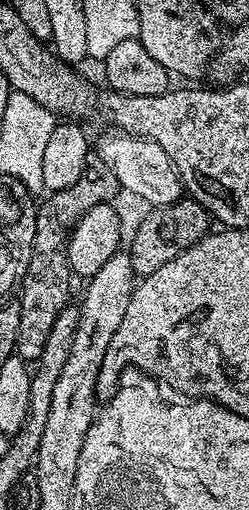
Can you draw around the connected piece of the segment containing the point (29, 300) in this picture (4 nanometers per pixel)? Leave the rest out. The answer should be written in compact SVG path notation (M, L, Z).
M94 157L86 162L85 171L81 173L79 180L75 180L75 184L71 184L71 188L52 191L48 195L49 199L45 203L42 201L38 205L37 219L35 220L35 240L31 248L31 260L27 264L27 272L21 277L19 283L21 295L16 299L19 304L19 336L17 337L16 357L36 360L43 352L43 344L47 344L47 336L51 336L51 324L55 324L59 312L70 301L69 236L74 228L76 228L78 220L83 216L87 216L87 212L91 212L91 208L95 208L95 204L112 203L114 201L113 197L119 194L120 190L121 185L115 176L115 172L111 172L111 168L107 168L107 164L102 158Z

